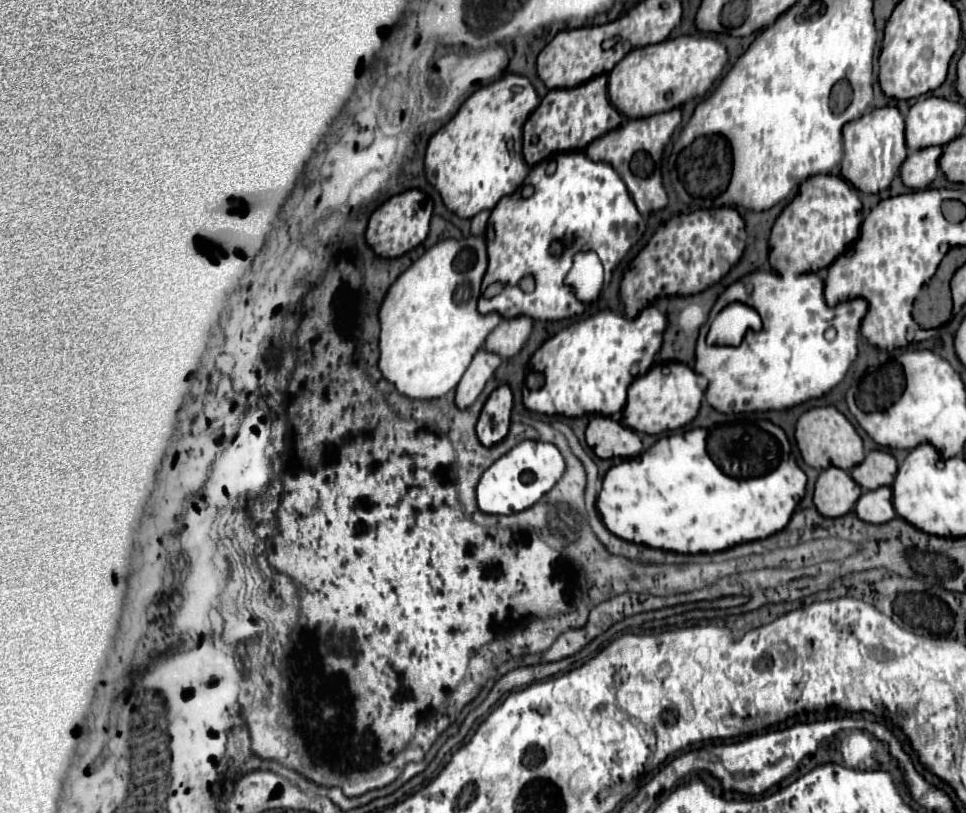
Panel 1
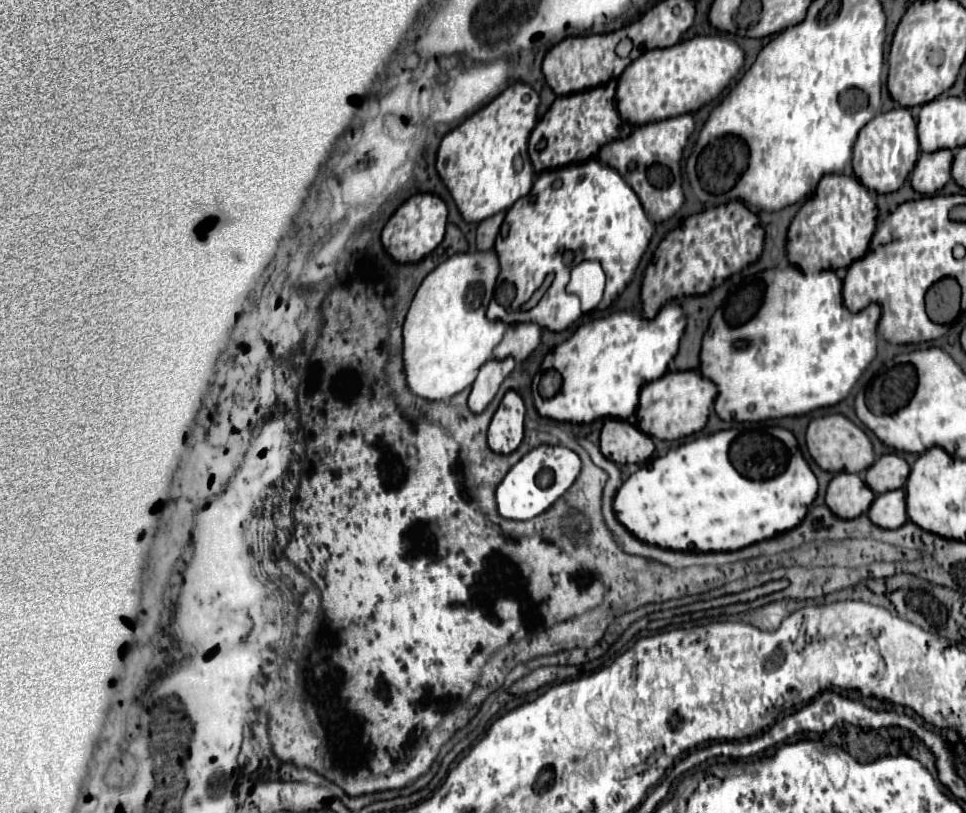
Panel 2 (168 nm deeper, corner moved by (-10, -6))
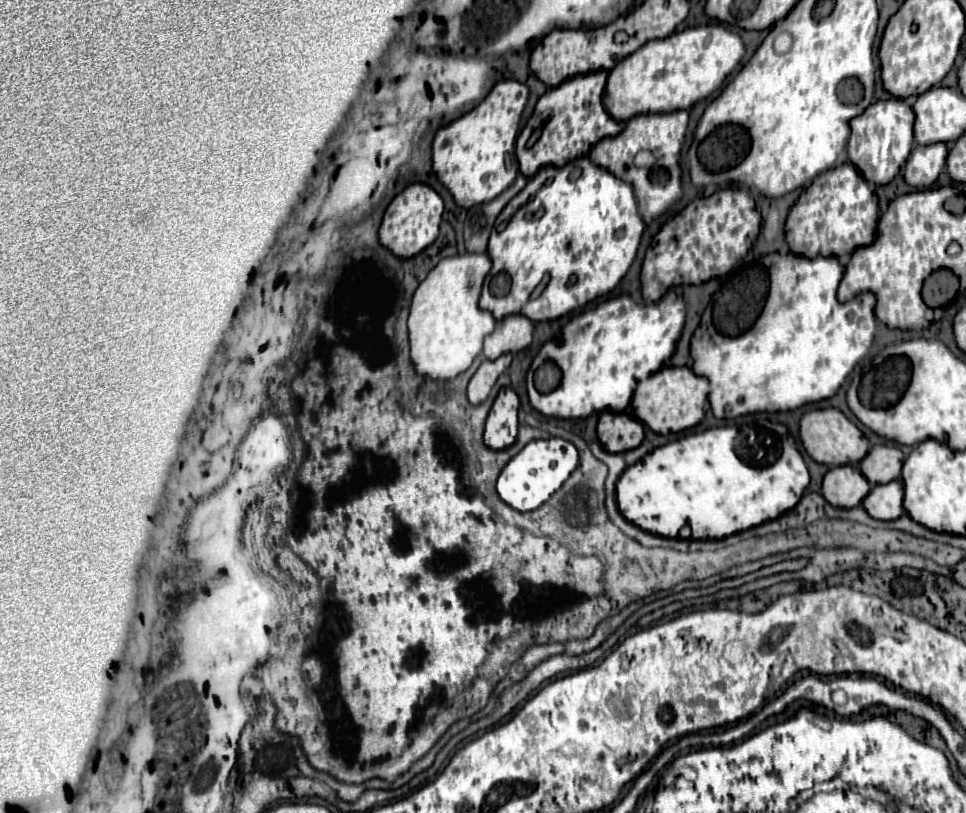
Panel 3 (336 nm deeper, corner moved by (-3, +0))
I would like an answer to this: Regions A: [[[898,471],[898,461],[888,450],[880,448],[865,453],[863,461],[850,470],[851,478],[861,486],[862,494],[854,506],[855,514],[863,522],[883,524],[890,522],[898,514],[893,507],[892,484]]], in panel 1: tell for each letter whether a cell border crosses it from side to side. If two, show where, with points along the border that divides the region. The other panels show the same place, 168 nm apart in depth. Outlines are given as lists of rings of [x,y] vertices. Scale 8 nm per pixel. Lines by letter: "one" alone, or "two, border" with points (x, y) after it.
A: two, border (890, 487), (888, 485), (880, 485), (874, 489), (862, 491)

